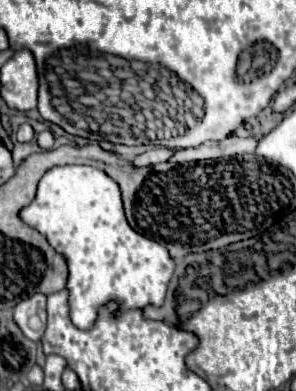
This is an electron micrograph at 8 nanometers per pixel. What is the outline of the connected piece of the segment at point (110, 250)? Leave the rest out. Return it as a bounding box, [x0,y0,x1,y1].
[20,166,176,330]

